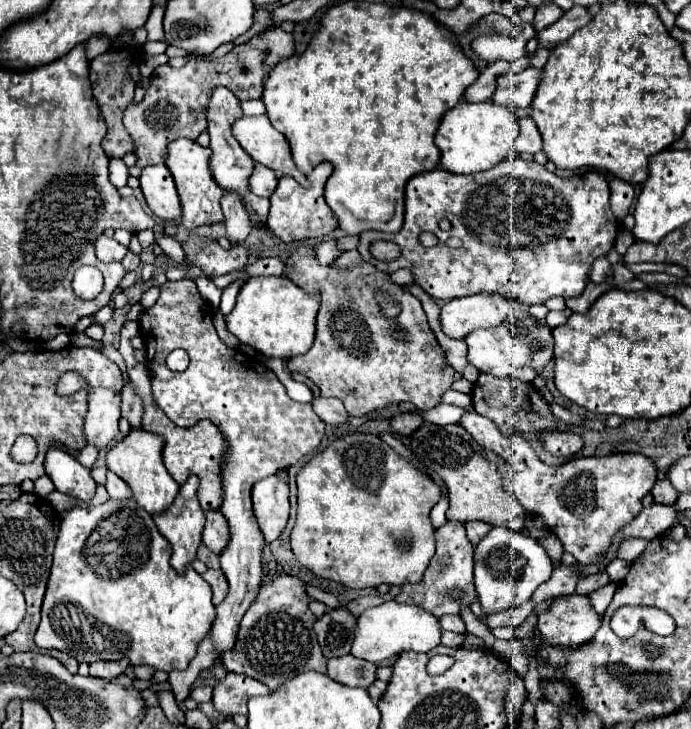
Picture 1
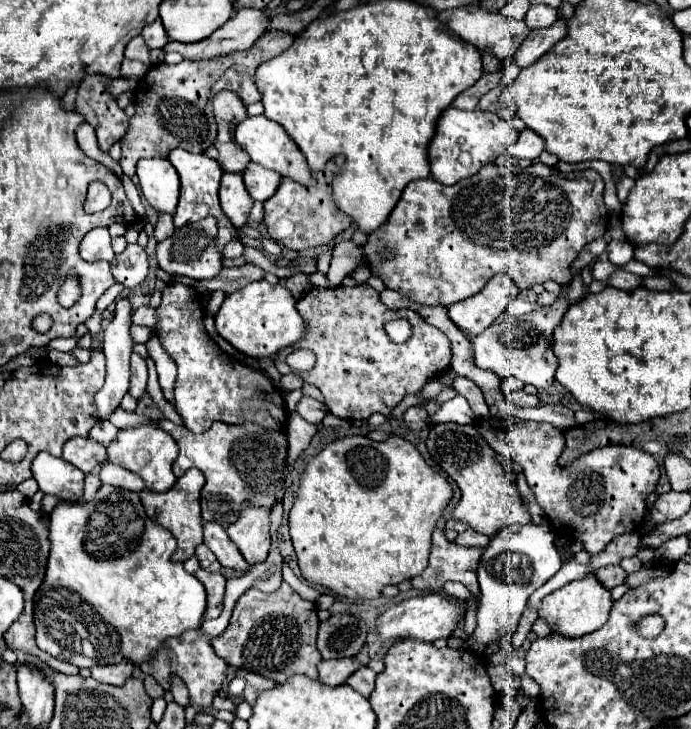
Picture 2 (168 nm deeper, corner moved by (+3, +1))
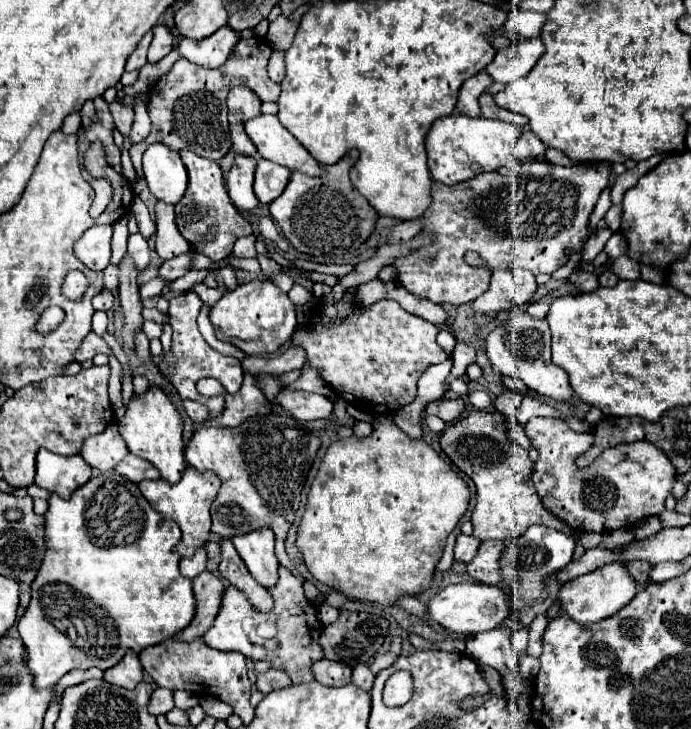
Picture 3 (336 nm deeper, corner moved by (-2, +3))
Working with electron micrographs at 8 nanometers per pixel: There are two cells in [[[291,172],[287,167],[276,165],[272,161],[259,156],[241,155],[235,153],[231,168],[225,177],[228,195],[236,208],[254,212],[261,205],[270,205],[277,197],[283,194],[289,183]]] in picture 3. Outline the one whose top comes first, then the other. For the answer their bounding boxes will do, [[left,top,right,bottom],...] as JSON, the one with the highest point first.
[[225,153,259,212],[253,158,291,206]]

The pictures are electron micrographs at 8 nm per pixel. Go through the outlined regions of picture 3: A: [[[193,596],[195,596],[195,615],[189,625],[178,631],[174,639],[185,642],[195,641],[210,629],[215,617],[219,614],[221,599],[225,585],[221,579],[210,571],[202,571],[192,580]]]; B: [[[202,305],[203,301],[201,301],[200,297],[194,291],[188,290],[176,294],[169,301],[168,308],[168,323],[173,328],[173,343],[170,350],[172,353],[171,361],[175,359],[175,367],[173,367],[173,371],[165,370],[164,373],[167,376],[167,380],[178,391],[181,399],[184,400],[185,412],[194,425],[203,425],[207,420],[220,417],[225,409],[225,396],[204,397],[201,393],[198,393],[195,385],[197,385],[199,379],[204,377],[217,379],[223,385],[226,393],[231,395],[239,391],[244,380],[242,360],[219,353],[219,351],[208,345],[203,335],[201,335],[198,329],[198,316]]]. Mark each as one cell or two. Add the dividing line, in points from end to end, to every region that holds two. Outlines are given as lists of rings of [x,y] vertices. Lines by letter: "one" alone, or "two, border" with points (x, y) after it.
A: one
B: two, border (184, 400), (191, 399), (201, 402), (207, 408), (210, 418)

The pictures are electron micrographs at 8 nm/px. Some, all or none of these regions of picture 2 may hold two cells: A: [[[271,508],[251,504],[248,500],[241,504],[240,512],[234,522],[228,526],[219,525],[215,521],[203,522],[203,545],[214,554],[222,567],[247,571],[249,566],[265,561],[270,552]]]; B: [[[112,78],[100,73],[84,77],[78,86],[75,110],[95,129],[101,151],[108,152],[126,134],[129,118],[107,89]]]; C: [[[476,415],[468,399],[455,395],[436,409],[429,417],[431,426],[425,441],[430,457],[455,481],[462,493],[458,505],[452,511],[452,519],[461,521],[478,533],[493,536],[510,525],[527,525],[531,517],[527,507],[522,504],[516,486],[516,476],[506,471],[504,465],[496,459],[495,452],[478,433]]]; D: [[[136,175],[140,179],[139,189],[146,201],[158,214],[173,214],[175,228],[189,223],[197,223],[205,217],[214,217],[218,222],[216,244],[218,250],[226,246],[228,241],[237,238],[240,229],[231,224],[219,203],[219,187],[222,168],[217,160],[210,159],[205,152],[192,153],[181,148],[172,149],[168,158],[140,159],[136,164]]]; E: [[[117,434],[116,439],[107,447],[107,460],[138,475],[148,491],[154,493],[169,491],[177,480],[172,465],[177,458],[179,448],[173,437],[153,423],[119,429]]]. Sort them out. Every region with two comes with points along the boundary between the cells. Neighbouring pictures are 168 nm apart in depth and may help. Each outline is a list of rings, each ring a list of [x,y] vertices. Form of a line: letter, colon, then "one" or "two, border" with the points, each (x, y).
A: two, border (225, 526), (227, 535), (249, 565)
B: one
C: two, border (434, 424), (450, 421), (460, 424), (474, 424)
D: two, border (168, 158), (167, 160), (179, 179), (178, 200), (174, 213)
E: one

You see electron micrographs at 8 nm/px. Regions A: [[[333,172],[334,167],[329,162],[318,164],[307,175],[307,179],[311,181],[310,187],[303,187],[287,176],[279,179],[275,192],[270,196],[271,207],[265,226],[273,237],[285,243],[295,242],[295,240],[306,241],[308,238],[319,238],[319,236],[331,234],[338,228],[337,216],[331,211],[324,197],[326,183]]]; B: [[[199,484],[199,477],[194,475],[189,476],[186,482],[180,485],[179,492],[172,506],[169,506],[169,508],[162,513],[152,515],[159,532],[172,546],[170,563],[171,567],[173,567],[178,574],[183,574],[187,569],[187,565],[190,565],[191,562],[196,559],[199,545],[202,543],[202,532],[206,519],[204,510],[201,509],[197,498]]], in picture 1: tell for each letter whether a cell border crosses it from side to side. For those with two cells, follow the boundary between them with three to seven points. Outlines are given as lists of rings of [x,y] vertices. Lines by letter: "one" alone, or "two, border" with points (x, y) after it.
A: one
B: one

